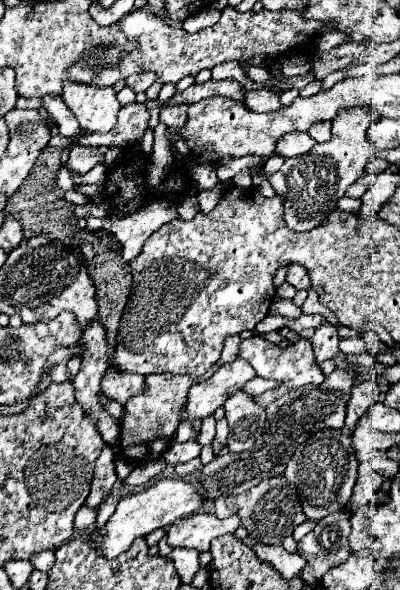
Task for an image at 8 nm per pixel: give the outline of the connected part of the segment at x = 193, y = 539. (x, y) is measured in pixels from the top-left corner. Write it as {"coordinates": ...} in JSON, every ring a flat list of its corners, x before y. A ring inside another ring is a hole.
{"coordinates":[[193,514,169,526,167,542,169,546,185,546,185,548,195,548,199,552,205,552,209,550,213,538,233,534,239,526,241,520,237,516,219,520,213,514]]}

